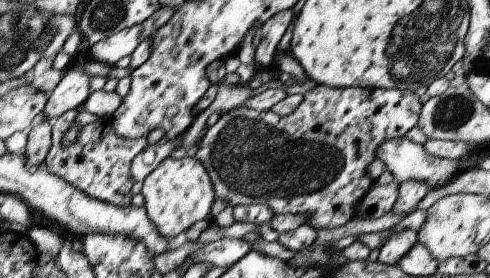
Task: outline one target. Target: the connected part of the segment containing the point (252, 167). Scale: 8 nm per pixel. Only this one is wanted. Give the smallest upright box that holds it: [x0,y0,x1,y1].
[195,84,423,230]

